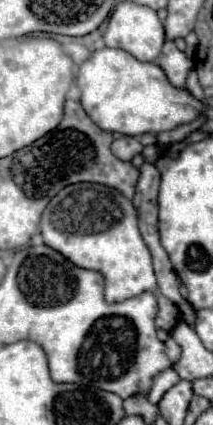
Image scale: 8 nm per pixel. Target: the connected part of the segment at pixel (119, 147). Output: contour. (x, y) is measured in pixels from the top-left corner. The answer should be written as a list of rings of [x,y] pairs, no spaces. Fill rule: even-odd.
[[[121,136],[121,138],[113,140],[111,150],[119,160],[131,160],[135,154],[139,154],[143,150],[143,144],[139,142],[137,136]]]

